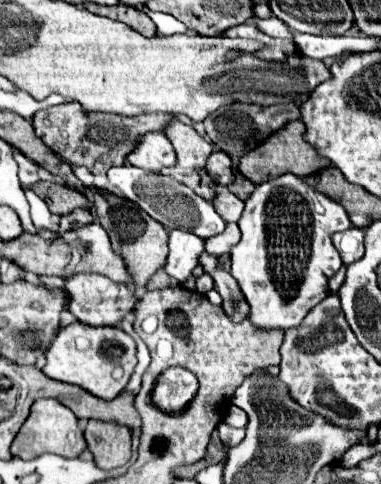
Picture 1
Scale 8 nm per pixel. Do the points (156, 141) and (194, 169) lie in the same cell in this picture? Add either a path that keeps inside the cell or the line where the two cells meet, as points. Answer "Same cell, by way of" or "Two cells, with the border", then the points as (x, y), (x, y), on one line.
Two cells, with the border (160, 173), (161, 169), (172, 167), (176, 164), (174, 147), (170, 140), (164, 136), (163, 132)

